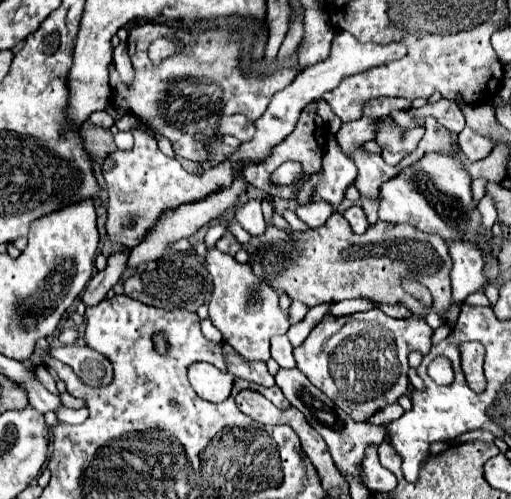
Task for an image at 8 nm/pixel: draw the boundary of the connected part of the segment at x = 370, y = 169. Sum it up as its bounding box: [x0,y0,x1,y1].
[353,146,399,226]

